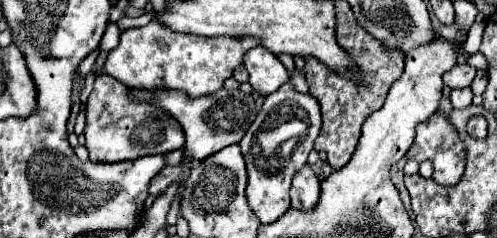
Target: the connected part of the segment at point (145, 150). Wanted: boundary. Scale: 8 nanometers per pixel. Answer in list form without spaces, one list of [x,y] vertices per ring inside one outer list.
[[[98,75],[86,101],[86,149],[94,163],[132,161],[144,155],[164,155],[184,147],[184,133],[178,123],[154,105],[138,105],[128,99],[128,89],[110,75]]]

